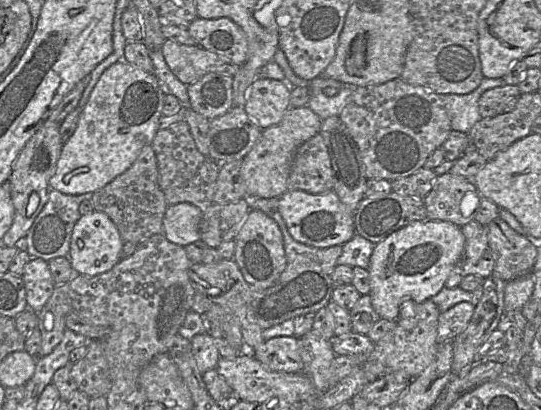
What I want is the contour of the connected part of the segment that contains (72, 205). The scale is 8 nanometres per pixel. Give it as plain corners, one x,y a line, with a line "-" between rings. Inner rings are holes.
56,189
49,190
47,203
36,217
21,244
31,258
42,258
50,261
56,257
68,257
73,228
81,217
79,205
84,200
90,200
92,195
93,193
68,195

